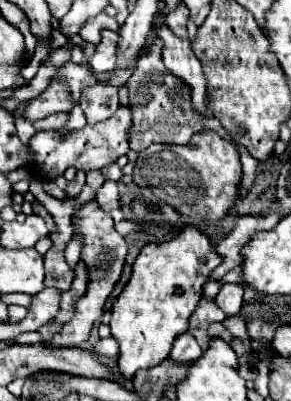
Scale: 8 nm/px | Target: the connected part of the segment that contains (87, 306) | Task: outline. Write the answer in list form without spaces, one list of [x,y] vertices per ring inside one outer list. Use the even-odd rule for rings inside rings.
[[[95,201],[81,207],[75,213],[73,221],[79,225],[81,235],[83,235],[83,255],[81,255],[81,259],[87,263],[87,269],[89,269],[89,289],[87,289],[85,297],[79,299],[75,317],[71,321],[67,321],[61,327],[61,331],[51,335],[51,339],[47,341],[47,345],[51,345],[51,347],[79,347],[89,339],[89,331],[91,331],[95,319],[99,319],[101,313],[103,313],[105,299],[109,297],[109,293],[113,291],[113,285],[121,277],[121,269],[123,269],[123,263],[125,263],[125,255],[127,255],[125,239],[113,229],[111,215],[99,211]]]

